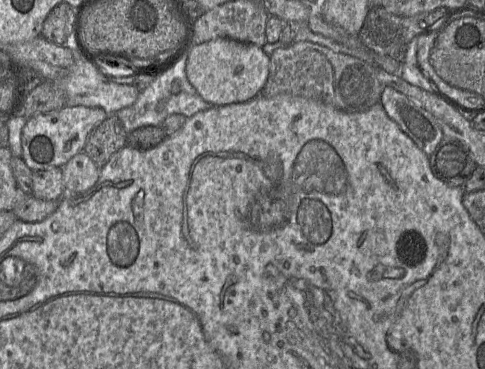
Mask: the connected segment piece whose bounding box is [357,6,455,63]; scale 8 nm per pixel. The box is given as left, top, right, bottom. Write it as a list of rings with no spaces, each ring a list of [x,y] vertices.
[[[383,7],[370,8],[364,23],[357,36],[363,46],[369,51],[381,55],[388,56],[399,62],[403,62],[408,44],[419,35],[432,30],[438,30],[442,19],[448,14],[455,14],[455,9],[441,8],[428,13],[418,14],[412,17],[398,16],[388,12]]]

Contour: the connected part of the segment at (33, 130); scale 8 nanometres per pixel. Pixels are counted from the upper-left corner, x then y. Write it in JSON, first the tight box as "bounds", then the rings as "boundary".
{"bounds":[22,106,109,171],"boundary":[[[65,106],[28,118],[22,130],[22,159],[32,171],[63,167],[73,156],[83,152],[91,130],[109,115],[100,107]]]}

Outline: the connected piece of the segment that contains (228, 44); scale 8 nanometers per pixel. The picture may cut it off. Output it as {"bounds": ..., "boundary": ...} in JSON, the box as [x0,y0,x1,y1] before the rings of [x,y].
{"bounds":[186,38,270,105],"boundary":[[[229,38],[194,45],[186,63],[186,76],[198,94],[213,105],[247,102],[261,92],[269,75],[270,55],[262,47]]]}

